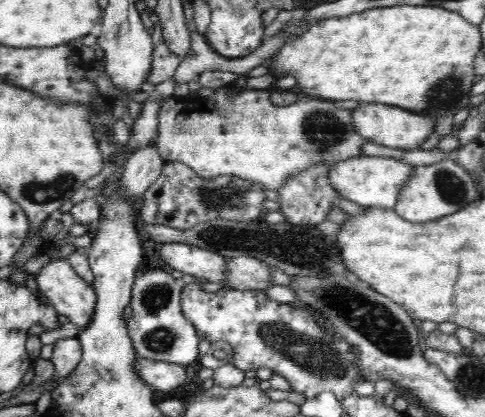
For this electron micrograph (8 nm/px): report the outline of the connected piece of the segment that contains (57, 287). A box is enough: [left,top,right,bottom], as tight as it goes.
[32,258,96,330]

